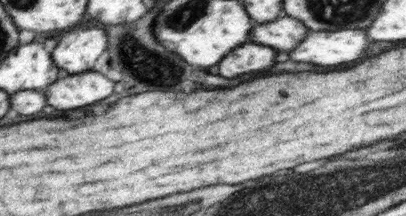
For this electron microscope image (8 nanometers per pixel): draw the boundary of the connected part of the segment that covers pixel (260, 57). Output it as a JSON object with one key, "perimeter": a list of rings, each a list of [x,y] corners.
{"perimeter":[[[245,44],[241,46],[241,50],[229,54],[229,58],[221,62],[221,66],[217,66],[217,74],[225,78],[237,78],[241,74],[265,72],[265,66],[267,70],[275,66],[275,56],[277,54],[273,48],[259,44]]]}

